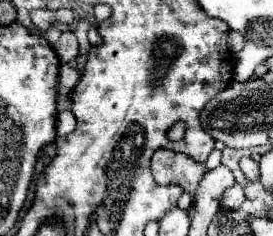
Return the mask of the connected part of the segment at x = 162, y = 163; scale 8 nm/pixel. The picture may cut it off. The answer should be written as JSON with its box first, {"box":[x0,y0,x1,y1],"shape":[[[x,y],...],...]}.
{"box":[152,149,206,199],"shape":[[[156,149],[152,155],[152,175],[158,185],[180,185],[194,199],[200,179],[206,175],[206,163],[192,161],[184,153]]]}

